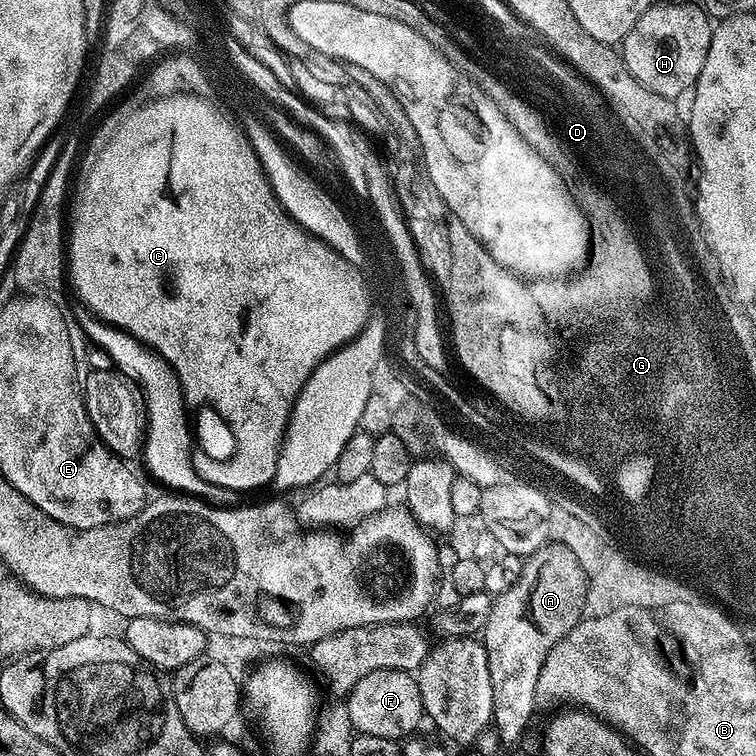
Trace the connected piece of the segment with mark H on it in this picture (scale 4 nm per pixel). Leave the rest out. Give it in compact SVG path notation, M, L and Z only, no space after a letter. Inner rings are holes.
M654 2L634 22L634 30L626 34L622 41L623 48L627 51L629 58L637 61L637 68L644 83L656 88L657 92L665 92L669 98L677 99L695 89L698 78L702 74L702 66L706 66L706 54L710 50L710 38L714 24L707 12L699 3L696 4L660 4Z

